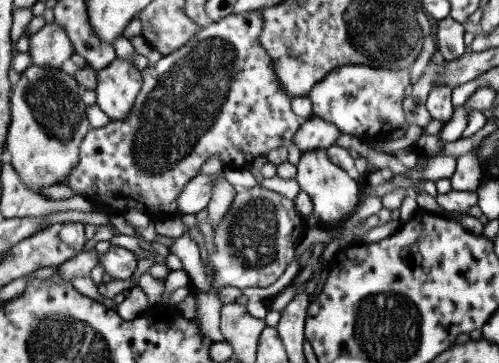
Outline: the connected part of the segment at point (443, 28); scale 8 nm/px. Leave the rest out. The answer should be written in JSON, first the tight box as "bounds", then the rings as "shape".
{"bounds":[433,16,464,61],"shape":[[[448,16],[434,22],[434,25],[433,36],[444,61],[459,59],[464,54],[463,26]]]}

